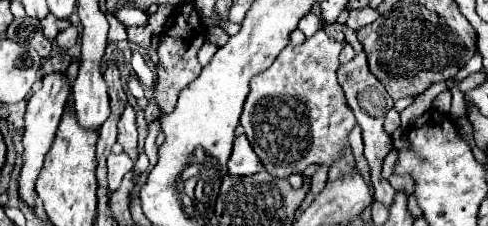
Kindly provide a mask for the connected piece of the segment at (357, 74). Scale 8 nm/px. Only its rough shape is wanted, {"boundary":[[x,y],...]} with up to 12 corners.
{"boundary":[[363,51],[339,65],[337,79],[363,129],[375,199],[395,189],[381,175],[393,149],[383,129],[393,99],[367,69]]}

